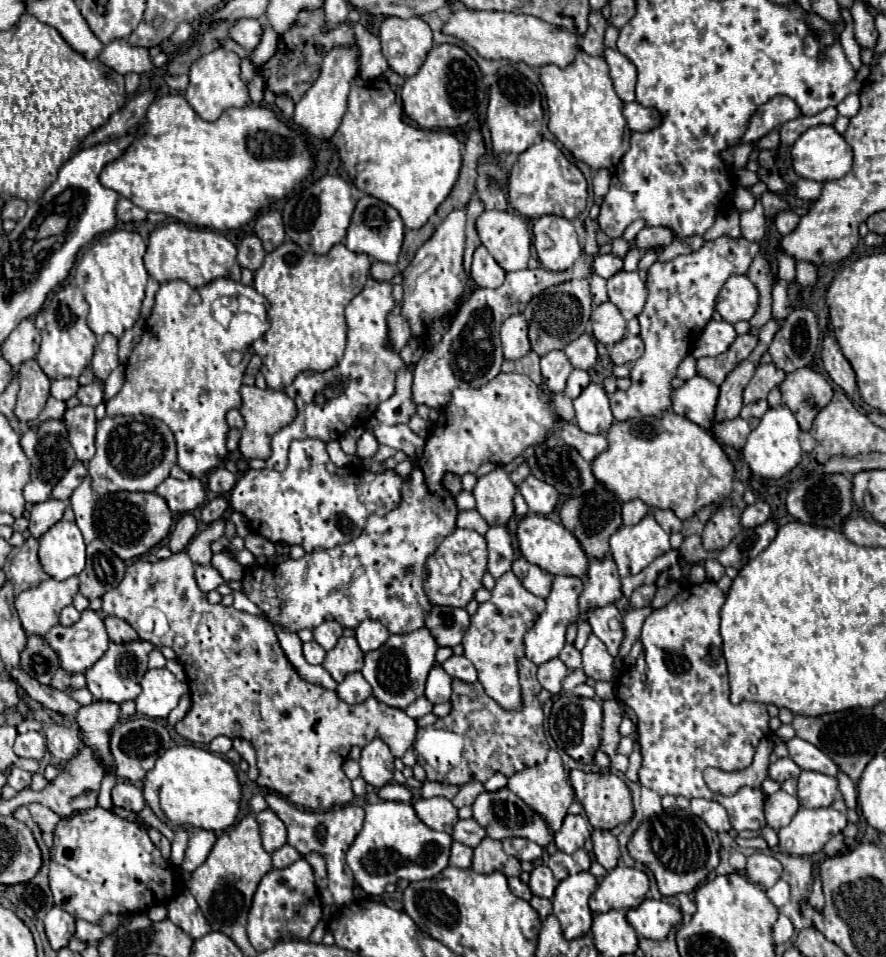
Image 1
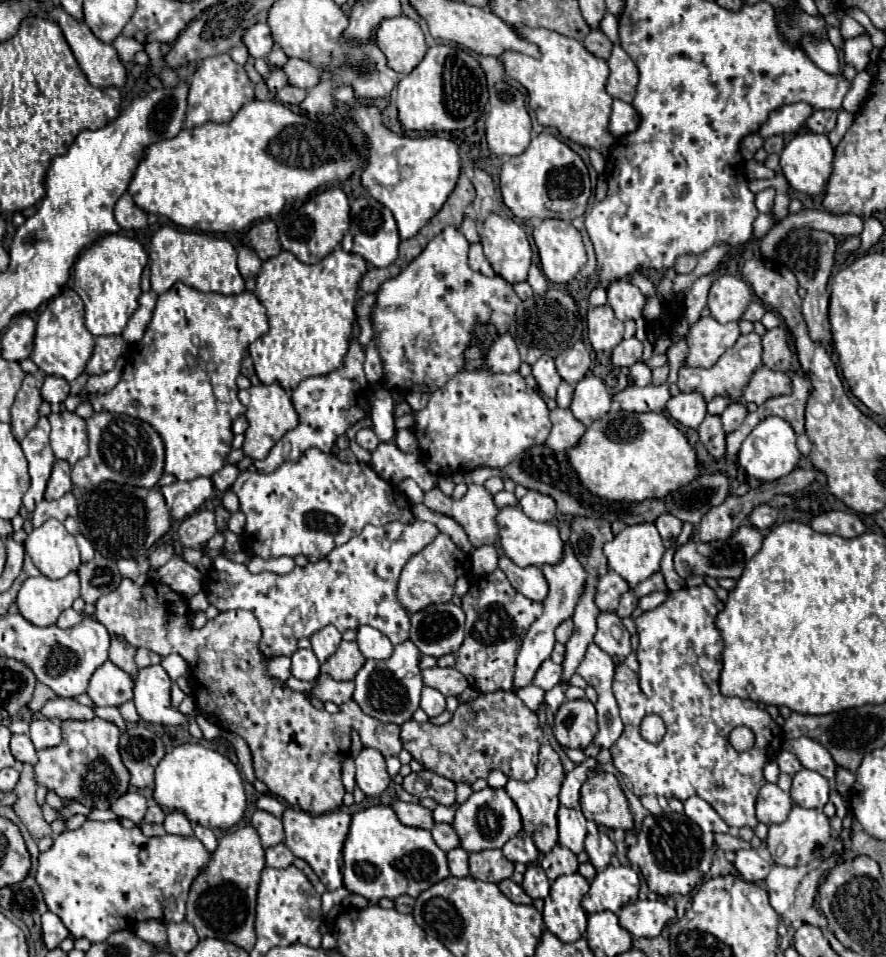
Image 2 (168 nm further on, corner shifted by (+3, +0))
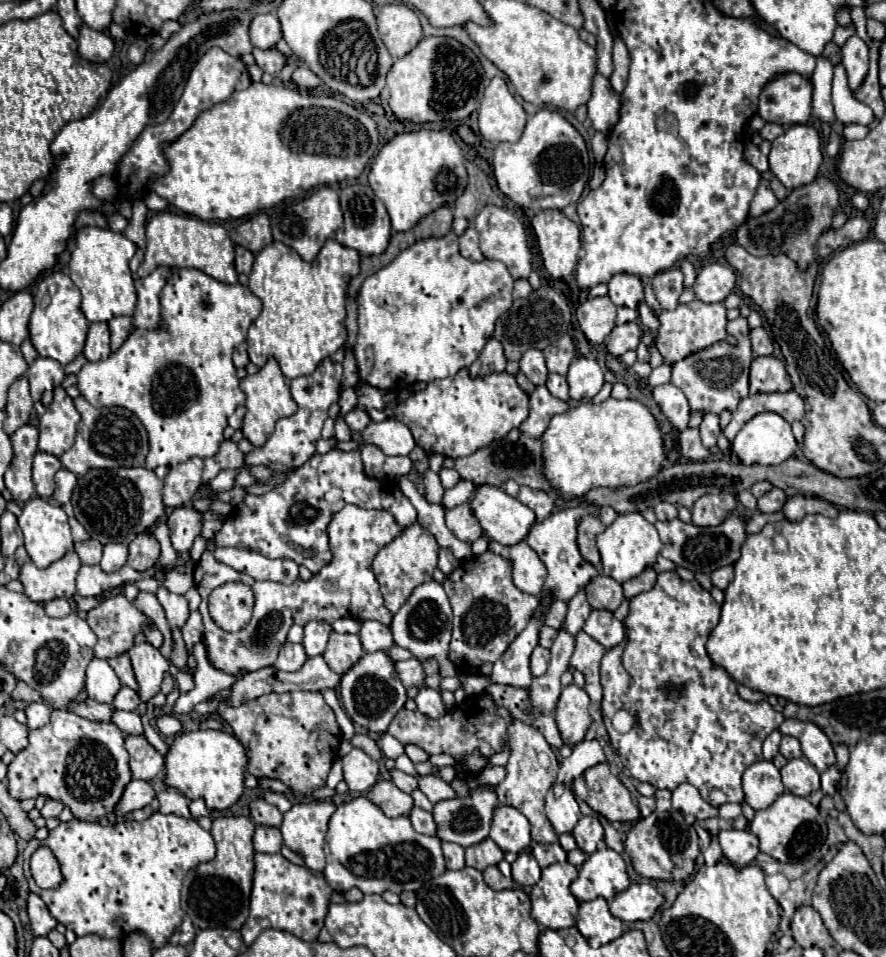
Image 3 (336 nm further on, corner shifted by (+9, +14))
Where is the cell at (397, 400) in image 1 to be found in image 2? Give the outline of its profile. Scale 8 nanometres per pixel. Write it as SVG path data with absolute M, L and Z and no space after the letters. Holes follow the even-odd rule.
M407 428L407 430L399 430L397 432L397 448L401 452L409 452L409 454L417 454L417 438L415 434Z

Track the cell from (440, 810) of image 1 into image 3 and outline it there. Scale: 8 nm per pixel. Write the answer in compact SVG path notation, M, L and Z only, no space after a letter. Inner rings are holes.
M377 782L369 792L367 798L375 802L387 816L409 816L413 810L413 798L405 792L401 792L393 782Z

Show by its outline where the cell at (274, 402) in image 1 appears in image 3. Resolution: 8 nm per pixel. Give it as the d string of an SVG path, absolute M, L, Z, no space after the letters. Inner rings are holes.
M271 358L257 374L253 376L245 376L241 380L241 390L245 392L247 396L247 414L243 418L243 426L241 426L241 432L243 436L253 444L253 446L263 446L265 440L271 436L271 432L275 430L275 422L279 418L285 418L285 416L291 416L295 410L297 410L297 404L295 400L291 398L289 394L289 386L287 386L287 380L279 368L279 364Z

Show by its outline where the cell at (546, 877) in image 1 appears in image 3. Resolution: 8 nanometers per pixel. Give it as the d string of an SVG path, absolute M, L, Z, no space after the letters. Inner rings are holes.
M521 852L519 858L511 864L513 868L513 880L519 886L533 886L541 878L541 868L531 852Z

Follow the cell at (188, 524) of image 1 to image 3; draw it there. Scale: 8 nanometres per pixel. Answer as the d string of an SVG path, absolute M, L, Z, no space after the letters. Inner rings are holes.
M139 534L129 544L129 560L127 564L133 566L137 572L143 572L155 564L159 558L159 542L153 534Z

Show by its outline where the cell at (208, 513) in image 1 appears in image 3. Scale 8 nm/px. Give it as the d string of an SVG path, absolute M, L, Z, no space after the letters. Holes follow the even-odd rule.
M179 506L169 514L167 526L171 532L173 548L177 552L189 550L193 546L193 540L201 534L201 522L201 512L191 506Z

